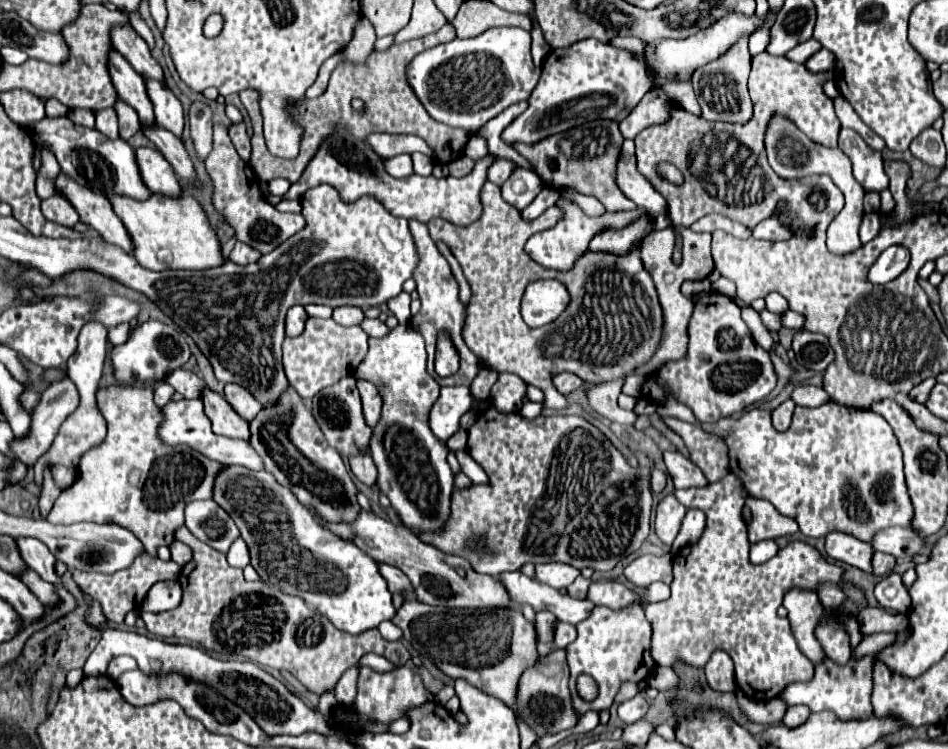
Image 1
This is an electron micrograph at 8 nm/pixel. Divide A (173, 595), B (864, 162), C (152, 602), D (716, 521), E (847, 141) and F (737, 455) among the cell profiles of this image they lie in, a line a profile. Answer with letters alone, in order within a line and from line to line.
A C
B E
D
F

